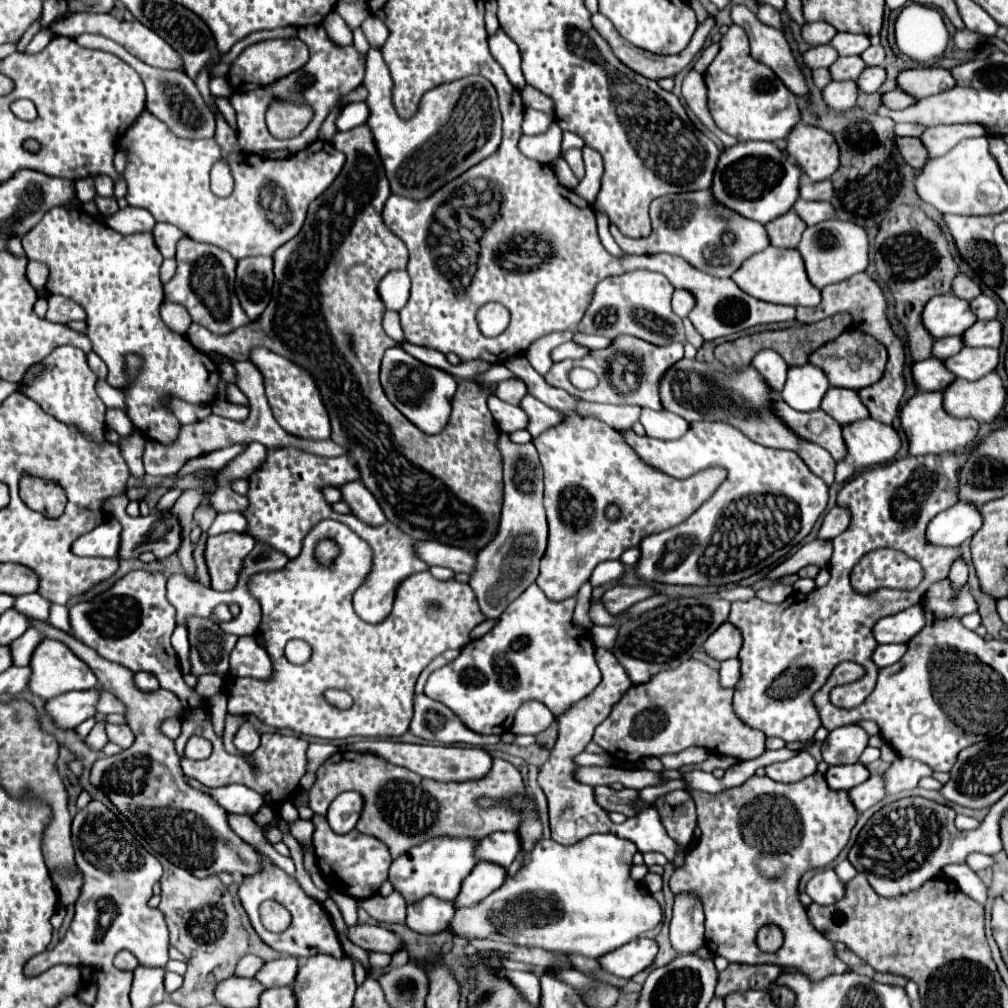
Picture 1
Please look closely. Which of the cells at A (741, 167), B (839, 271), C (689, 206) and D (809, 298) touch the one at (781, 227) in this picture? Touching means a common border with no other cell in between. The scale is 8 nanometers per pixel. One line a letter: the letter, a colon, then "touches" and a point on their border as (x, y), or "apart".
A: touches (778, 216)
B: touches (801, 236)
C: touches (767, 233)
D: touches (782, 247)

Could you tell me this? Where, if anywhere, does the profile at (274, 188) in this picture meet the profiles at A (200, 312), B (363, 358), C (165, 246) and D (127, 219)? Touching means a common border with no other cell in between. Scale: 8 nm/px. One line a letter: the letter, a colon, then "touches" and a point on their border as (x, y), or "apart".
A: touches (212, 244)
B: touches (317, 196)
C: touches (173, 225)
D: touches (144, 208)

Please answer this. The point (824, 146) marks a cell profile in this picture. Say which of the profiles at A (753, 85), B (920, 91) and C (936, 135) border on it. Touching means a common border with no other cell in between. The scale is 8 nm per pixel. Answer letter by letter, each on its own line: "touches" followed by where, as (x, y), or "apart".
A: touches (792, 129)
B: apart
C: apart

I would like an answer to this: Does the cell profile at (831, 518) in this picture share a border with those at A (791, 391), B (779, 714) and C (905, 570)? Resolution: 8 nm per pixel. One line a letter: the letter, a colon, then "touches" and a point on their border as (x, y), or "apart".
A: apart
B: touches (850, 519)
C: apart

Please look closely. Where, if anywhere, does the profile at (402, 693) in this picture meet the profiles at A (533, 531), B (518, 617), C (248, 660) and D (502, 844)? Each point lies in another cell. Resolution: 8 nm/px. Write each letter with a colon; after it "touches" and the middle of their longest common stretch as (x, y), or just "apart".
A: touches (477, 600)
B: touches (465, 644)
C: touches (259, 678)
D: apart

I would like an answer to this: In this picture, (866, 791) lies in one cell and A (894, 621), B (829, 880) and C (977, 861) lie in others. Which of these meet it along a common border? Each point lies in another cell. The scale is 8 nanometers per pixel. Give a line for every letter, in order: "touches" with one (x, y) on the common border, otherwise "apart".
A: apart
B: apart
C: apart

